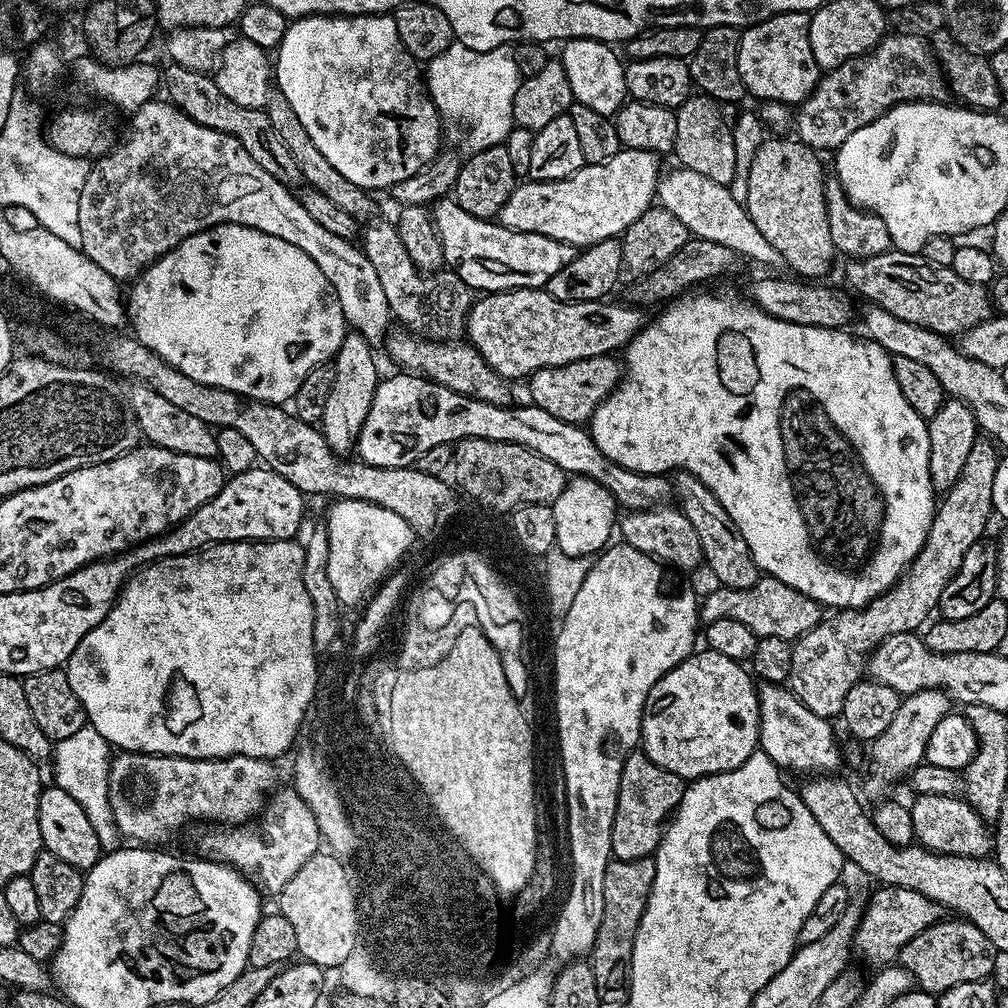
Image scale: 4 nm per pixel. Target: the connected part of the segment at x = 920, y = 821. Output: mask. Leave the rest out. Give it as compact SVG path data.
M938 794L917 795L911 801L912 821L916 840L931 852L944 852L948 856L987 857L994 848L994 836L984 819L960 796Z

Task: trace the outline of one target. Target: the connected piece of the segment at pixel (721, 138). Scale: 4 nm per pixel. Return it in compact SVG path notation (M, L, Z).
M693 94L680 107L675 109L676 121L678 122L678 138L674 138L672 152L677 156L679 167L694 170L694 174L703 174L713 182L729 185L735 174L735 146L732 137L730 120L724 117L725 109L717 101L703 94Z

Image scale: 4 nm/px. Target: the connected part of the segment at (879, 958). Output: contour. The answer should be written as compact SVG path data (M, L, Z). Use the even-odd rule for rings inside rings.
M891 886L877 887L877 892L862 908L860 925L856 931L854 952L868 964L888 966L899 957L900 948L910 942L922 930L931 924L939 924L942 919L942 905L926 898L926 894L918 894L918 890L893 888ZM941 912L941 913L940 913Z

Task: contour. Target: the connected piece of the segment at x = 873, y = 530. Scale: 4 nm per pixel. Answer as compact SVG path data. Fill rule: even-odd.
M708 290L685 294L671 301L661 316L653 320L651 317L630 341L622 356L621 382L600 403L590 421L590 431L598 450L631 472L672 474L679 470L694 474L712 491L714 498L726 506L726 514L730 514L738 530L742 530L742 538L746 538L746 546L750 546L750 554L763 575L773 576L828 610L865 608L874 598L892 589L908 571L922 550L936 516L938 493L930 482L928 421L922 419L902 396L902 386L898 386L898 378L894 378L892 357L882 346L859 335L851 336L848 330L802 326L779 320L747 299L711 296L704 291Z

